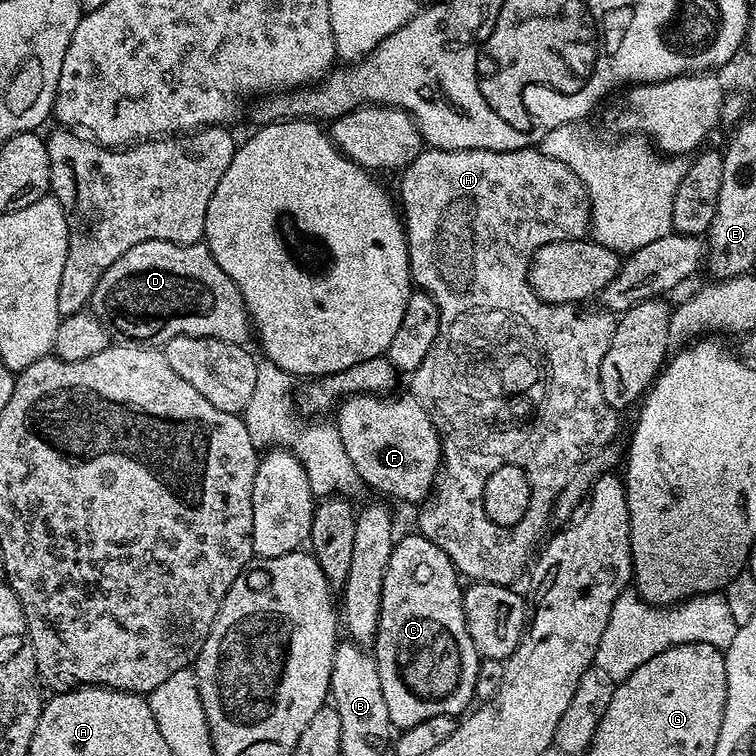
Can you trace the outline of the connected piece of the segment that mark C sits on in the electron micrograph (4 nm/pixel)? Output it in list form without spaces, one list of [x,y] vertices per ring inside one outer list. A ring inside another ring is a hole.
[[[401,535],[395,541],[390,566],[386,566],[386,578],[382,578],[382,610],[374,655],[382,694],[386,697],[386,710],[390,710],[390,722],[397,729],[418,726],[418,722],[426,722],[426,718],[456,718],[469,711],[475,697],[475,679],[478,678],[482,657],[470,639],[470,630],[466,630],[461,577],[448,555],[425,536]]]

